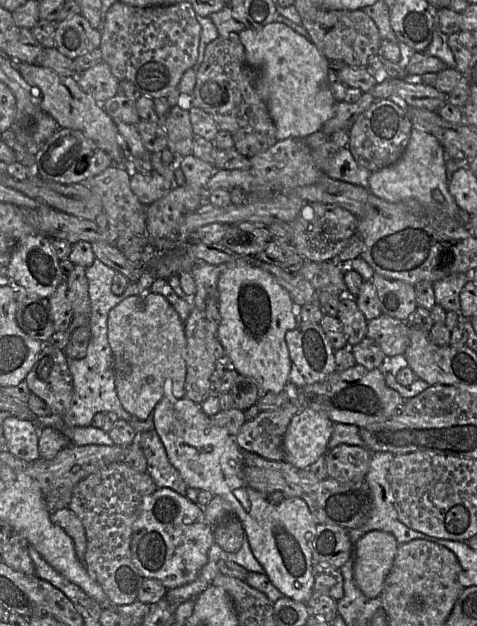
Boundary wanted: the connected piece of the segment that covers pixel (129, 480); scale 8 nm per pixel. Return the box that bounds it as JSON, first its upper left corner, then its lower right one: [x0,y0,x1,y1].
[68,462,156,606]

